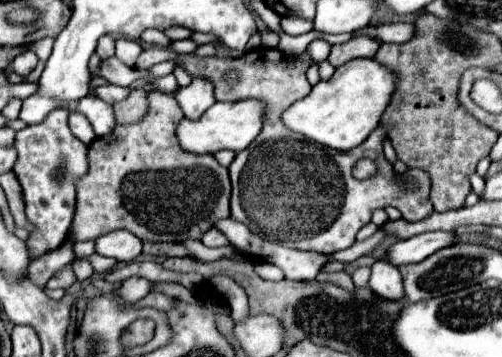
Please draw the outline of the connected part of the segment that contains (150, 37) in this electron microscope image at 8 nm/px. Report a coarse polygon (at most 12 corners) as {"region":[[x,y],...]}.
{"region":[[145,30],[141,40],[167,48],[171,42],[161,30]]}

